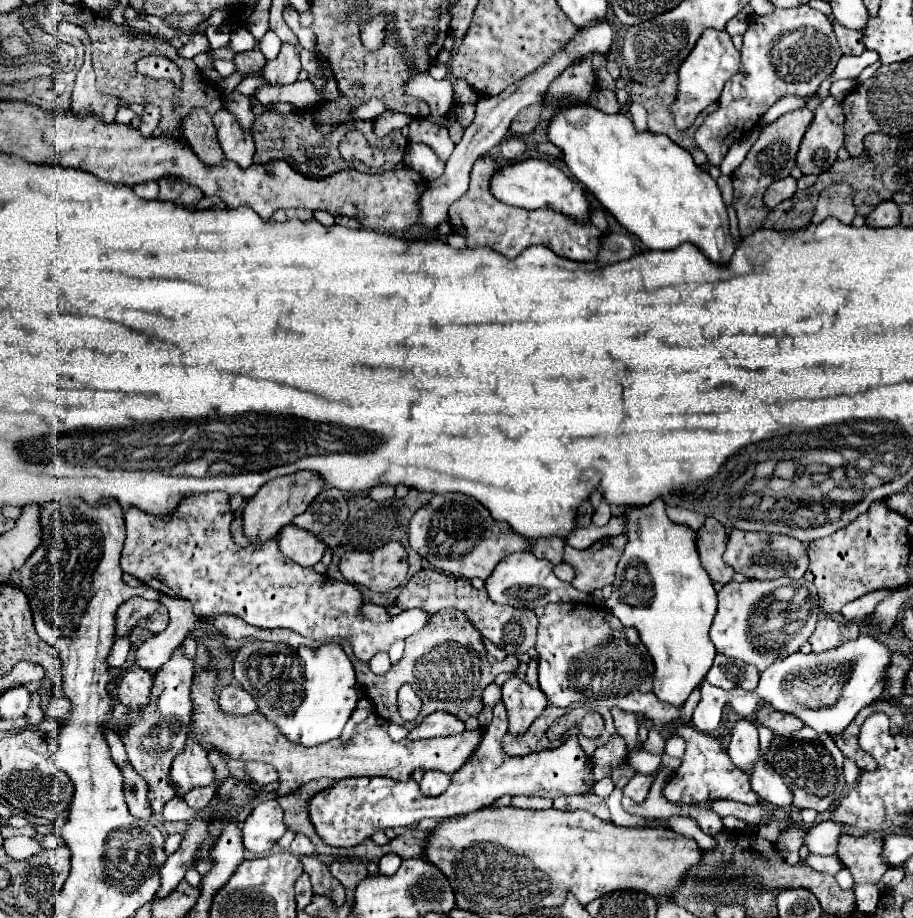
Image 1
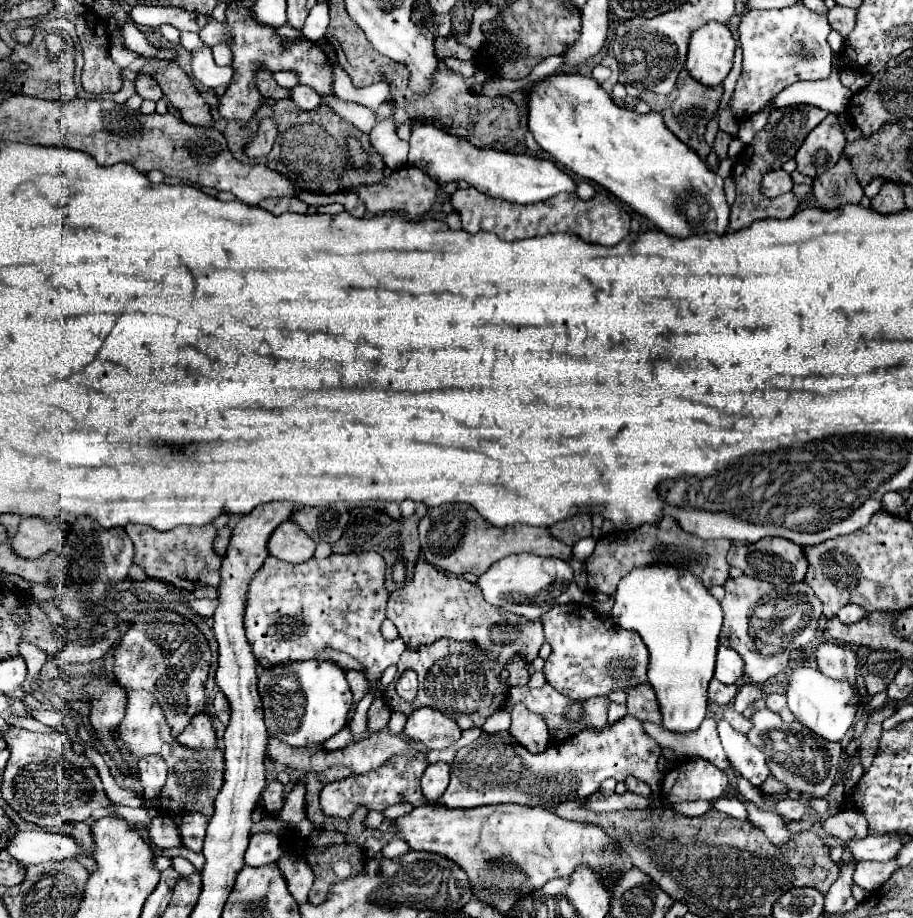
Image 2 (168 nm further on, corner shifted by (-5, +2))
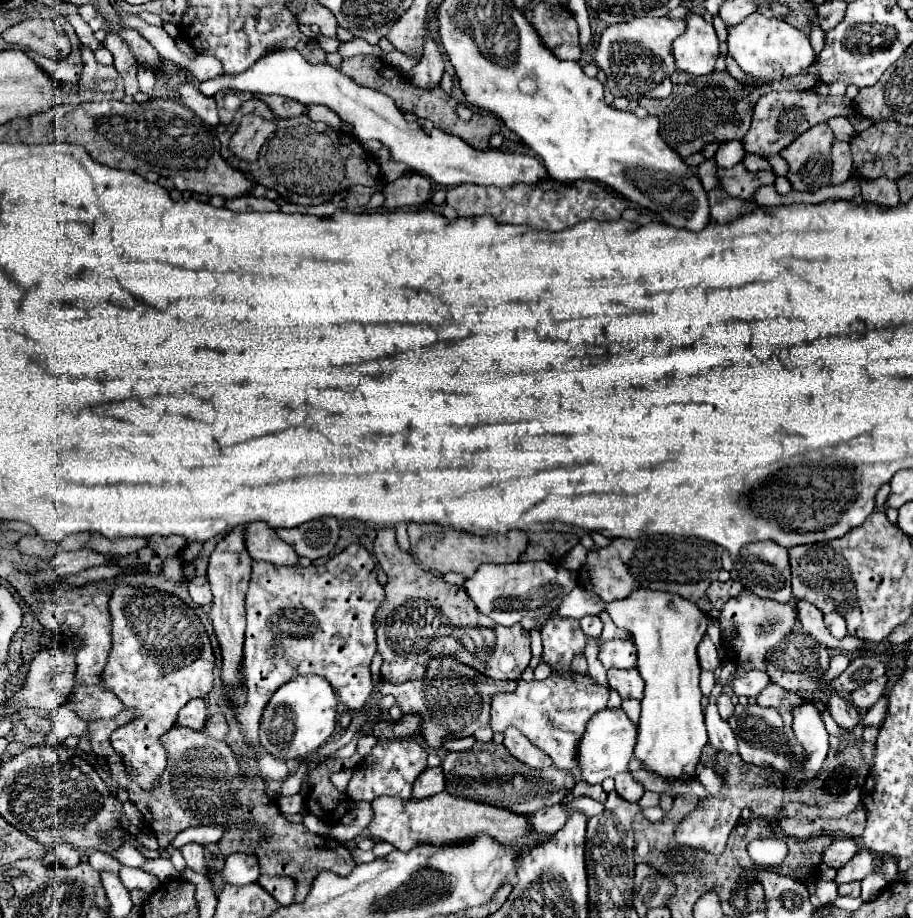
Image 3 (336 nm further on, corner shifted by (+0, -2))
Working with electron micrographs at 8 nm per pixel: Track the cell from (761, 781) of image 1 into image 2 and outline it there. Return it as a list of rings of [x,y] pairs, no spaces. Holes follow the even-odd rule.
[[[726,720],[718,722],[718,734],[724,746],[724,752],[730,760],[730,764],[756,788],[760,788],[770,778],[770,768],[766,764],[766,756],[760,752],[760,748],[752,746],[750,740],[736,732]]]

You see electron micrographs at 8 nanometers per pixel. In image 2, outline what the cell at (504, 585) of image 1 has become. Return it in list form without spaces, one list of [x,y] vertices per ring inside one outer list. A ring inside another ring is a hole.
[[[514,554],[506,556],[500,562],[492,564],[480,578],[478,586],[486,598],[486,602],[508,610],[512,614],[526,616],[528,620],[540,618],[544,612],[548,612],[552,606],[568,604],[568,602],[580,602],[586,600],[590,594],[580,590],[574,582],[572,568],[568,562],[558,558],[544,558],[544,556],[532,556],[532,554]]]

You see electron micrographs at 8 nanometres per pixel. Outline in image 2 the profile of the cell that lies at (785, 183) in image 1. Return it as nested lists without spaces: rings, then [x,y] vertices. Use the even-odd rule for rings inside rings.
[[[772,170],[772,172],[764,174],[762,192],[768,198],[776,198],[780,194],[792,192],[792,188],[794,188],[794,182],[792,182],[792,178],[790,178],[788,172],[784,172],[784,170]]]

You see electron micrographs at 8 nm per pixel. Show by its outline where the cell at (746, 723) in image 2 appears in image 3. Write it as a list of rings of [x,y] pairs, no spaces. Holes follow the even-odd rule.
[[[719,694],[719,696],[717,696],[717,708],[719,708],[721,718],[727,720],[727,718],[733,714],[733,702],[731,702],[731,696],[729,696],[729,694]]]

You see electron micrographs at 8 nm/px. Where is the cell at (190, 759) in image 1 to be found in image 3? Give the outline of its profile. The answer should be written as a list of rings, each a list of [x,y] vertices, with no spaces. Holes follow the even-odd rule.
[[[193,698],[189,700],[183,710],[179,712],[177,724],[181,726],[191,726],[193,730],[201,730],[205,726],[205,716],[207,716],[207,706],[203,698]]]

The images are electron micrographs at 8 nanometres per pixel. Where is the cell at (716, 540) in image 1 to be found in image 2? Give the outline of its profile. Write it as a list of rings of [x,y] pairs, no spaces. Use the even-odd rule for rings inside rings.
[[[664,516],[658,524],[644,524],[636,530],[614,530],[604,534],[596,540],[596,548],[590,558],[586,558],[586,574],[588,574],[588,588],[592,592],[614,594],[618,582],[634,568],[644,564],[672,564],[676,568],[690,570],[692,574],[700,576],[708,588],[716,584],[724,584],[730,578],[730,564],[726,562],[726,554],[730,550],[730,540],[702,540],[678,526],[672,516]]]

